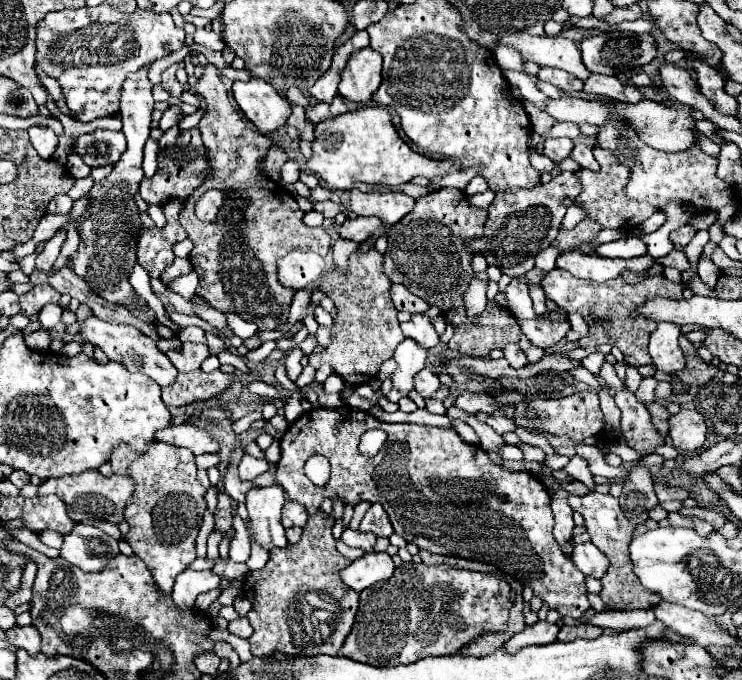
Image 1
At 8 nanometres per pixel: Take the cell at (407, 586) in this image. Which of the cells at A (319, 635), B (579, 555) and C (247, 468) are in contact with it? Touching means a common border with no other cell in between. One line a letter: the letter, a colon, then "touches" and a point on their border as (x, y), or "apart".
A: touches (352, 624)
B: apart
C: apart

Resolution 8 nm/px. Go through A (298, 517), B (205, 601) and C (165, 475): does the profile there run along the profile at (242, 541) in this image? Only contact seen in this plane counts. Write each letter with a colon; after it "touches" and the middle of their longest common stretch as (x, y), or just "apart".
A: apart
B: apart
C: apart

